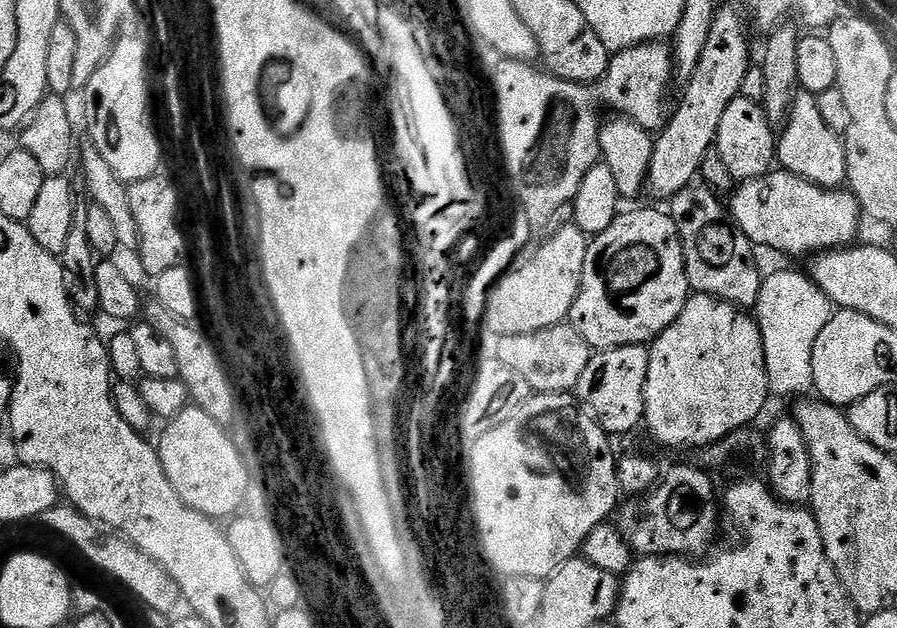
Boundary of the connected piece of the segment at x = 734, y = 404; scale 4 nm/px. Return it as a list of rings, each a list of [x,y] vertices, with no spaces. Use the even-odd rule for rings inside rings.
[[[689,295],[682,314],[666,331],[651,341],[650,370],[644,391],[644,424],[652,436],[668,448],[711,446],[732,432],[747,428],[760,416],[770,399],[763,338],[757,321],[747,311],[713,296]]]

